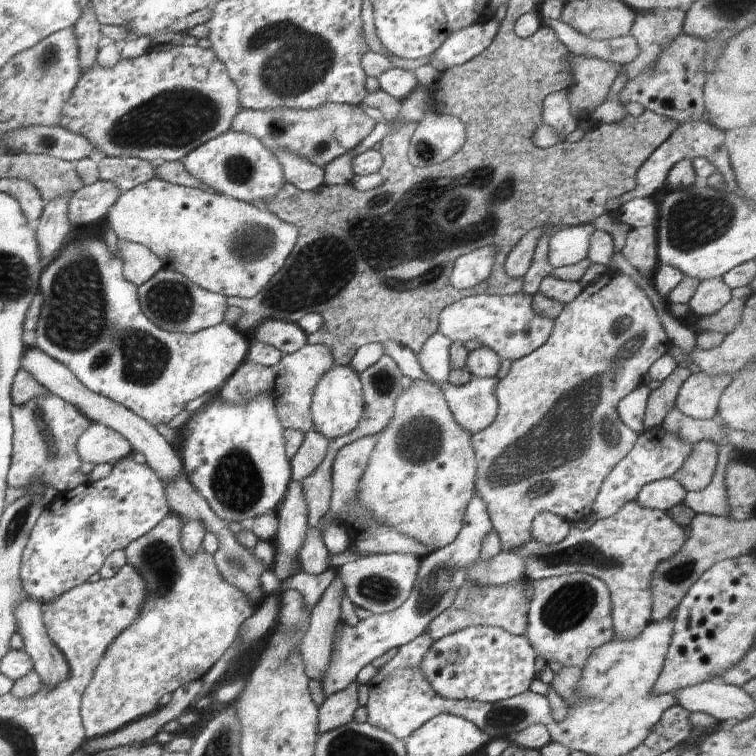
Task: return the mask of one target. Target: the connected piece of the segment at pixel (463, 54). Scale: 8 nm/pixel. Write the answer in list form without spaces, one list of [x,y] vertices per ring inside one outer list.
[[[495,17],[454,31],[448,40],[434,52],[429,65],[438,71],[446,71],[469,62],[492,44],[501,23]]]

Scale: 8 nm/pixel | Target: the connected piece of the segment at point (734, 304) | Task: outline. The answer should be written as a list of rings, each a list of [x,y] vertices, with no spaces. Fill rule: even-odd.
[[[731,298],[727,308],[721,309],[712,316],[701,317],[696,324],[699,332],[721,332],[728,335],[738,326],[746,298]]]

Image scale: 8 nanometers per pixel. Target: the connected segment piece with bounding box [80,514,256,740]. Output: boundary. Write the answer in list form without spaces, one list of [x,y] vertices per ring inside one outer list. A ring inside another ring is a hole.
[[[168,514],[150,533],[134,540],[123,550],[127,563],[132,564],[146,582],[146,602],[134,623],[122,630],[102,658],[98,658],[94,674],[84,690],[80,715],[87,740],[114,733],[134,720],[152,715],[160,708],[158,701],[164,694],[173,694],[180,686],[203,678],[234,644],[242,622],[256,610],[242,592],[230,586],[220,575],[212,554],[203,550],[186,554],[186,550],[182,550],[181,522],[176,514]]]

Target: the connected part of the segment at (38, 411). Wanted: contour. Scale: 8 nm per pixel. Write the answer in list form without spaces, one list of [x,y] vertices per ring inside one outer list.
[[[42,394],[42,396],[36,396],[32,400],[28,400],[24,405],[13,404],[11,420],[13,424],[13,454],[7,475],[7,487],[26,487],[34,482],[34,478],[40,478],[60,494],[73,490],[80,481],[84,481],[84,476],[80,474],[80,466],[83,463],[77,454],[76,446],[79,437],[90,426],[91,421],[78,408],[54,394]]]

